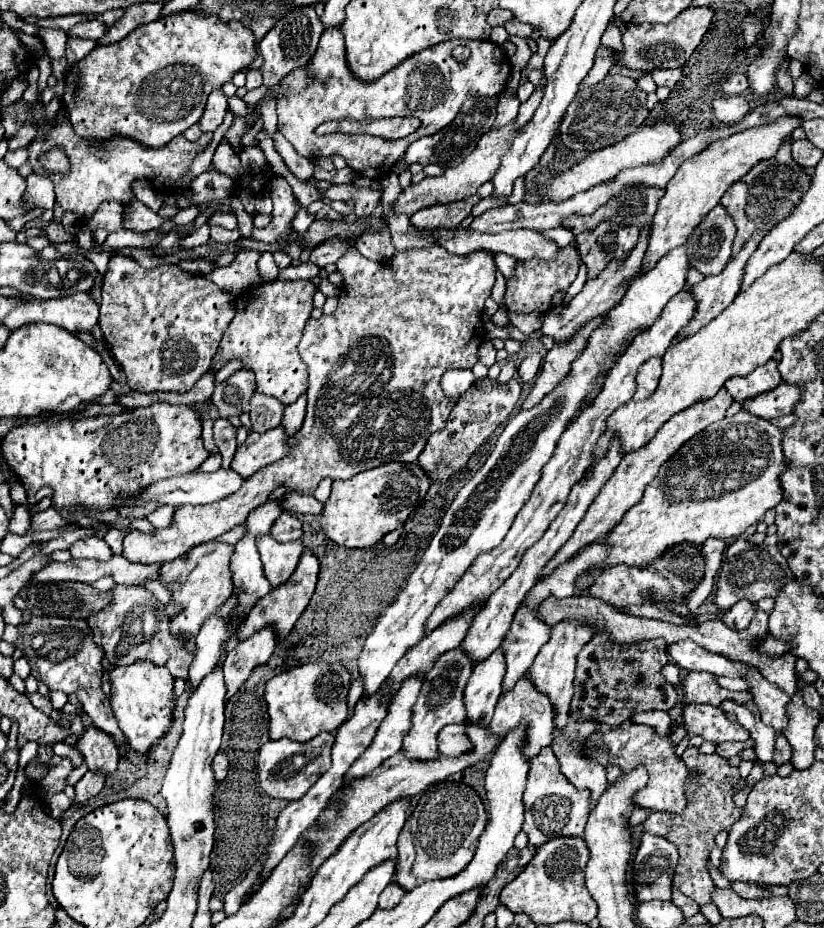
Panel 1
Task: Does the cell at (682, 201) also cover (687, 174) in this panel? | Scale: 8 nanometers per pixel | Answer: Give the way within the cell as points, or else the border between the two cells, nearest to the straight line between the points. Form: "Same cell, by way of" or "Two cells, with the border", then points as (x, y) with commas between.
Same cell, by way of (684, 188)

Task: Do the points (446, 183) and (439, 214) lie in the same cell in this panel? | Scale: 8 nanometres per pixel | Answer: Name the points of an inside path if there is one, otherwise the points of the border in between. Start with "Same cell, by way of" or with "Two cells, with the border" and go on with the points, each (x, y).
Two cells, with the border (409, 216), (426, 207), (463, 201), (477, 194)

